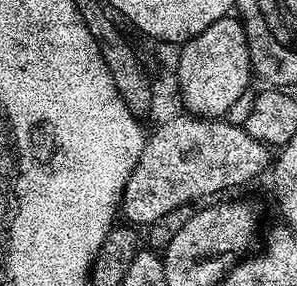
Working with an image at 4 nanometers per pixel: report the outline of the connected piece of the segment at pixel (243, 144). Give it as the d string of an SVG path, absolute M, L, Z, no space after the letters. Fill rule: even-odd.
M183 115L162 121L156 133L144 141L149 152L143 152L144 156L137 159L122 197L122 216L129 225L153 224L162 214L191 205L191 200L200 200L227 188L240 188L269 171L269 145L250 138L239 123L227 124L229 121L224 118Z

